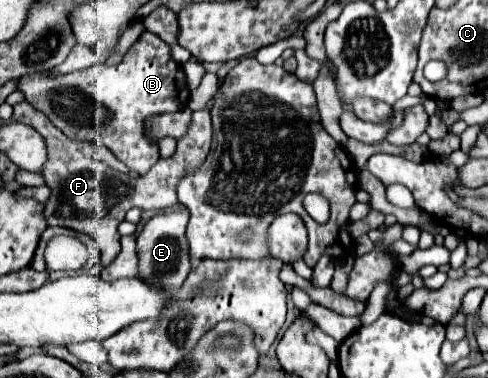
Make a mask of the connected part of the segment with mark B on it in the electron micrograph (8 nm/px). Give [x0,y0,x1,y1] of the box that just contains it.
[18,31,190,175]

